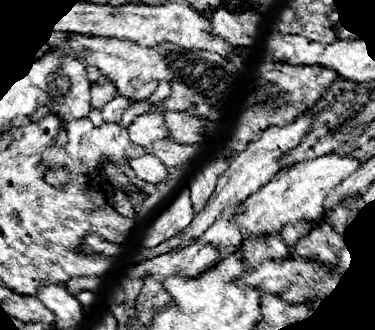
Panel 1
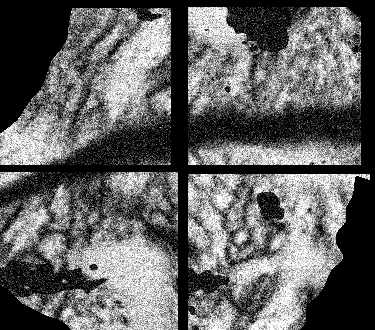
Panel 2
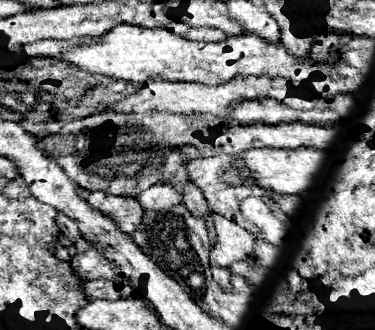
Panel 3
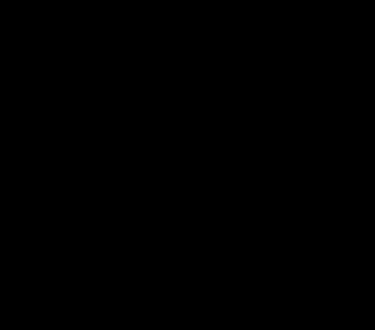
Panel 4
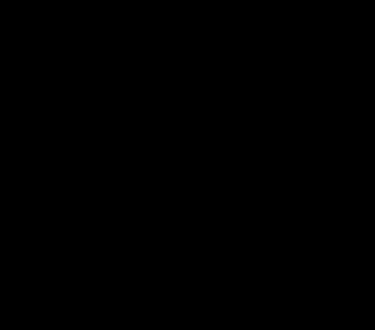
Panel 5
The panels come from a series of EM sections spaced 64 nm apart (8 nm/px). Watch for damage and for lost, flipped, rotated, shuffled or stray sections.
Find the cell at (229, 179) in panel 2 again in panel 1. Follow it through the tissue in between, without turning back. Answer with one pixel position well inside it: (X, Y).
(183, 128)

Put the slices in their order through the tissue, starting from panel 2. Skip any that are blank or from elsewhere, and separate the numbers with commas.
2, 1, 3

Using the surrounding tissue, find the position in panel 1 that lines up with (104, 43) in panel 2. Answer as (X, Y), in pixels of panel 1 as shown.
(337, 222)

